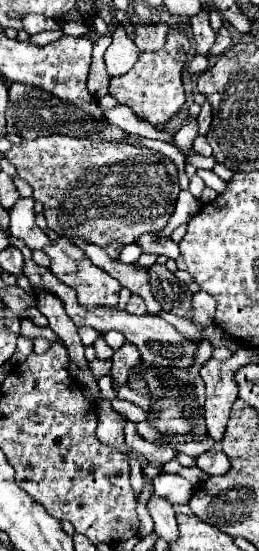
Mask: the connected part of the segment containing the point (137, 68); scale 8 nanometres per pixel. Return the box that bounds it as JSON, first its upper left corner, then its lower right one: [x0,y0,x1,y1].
[108,28,190,126]

